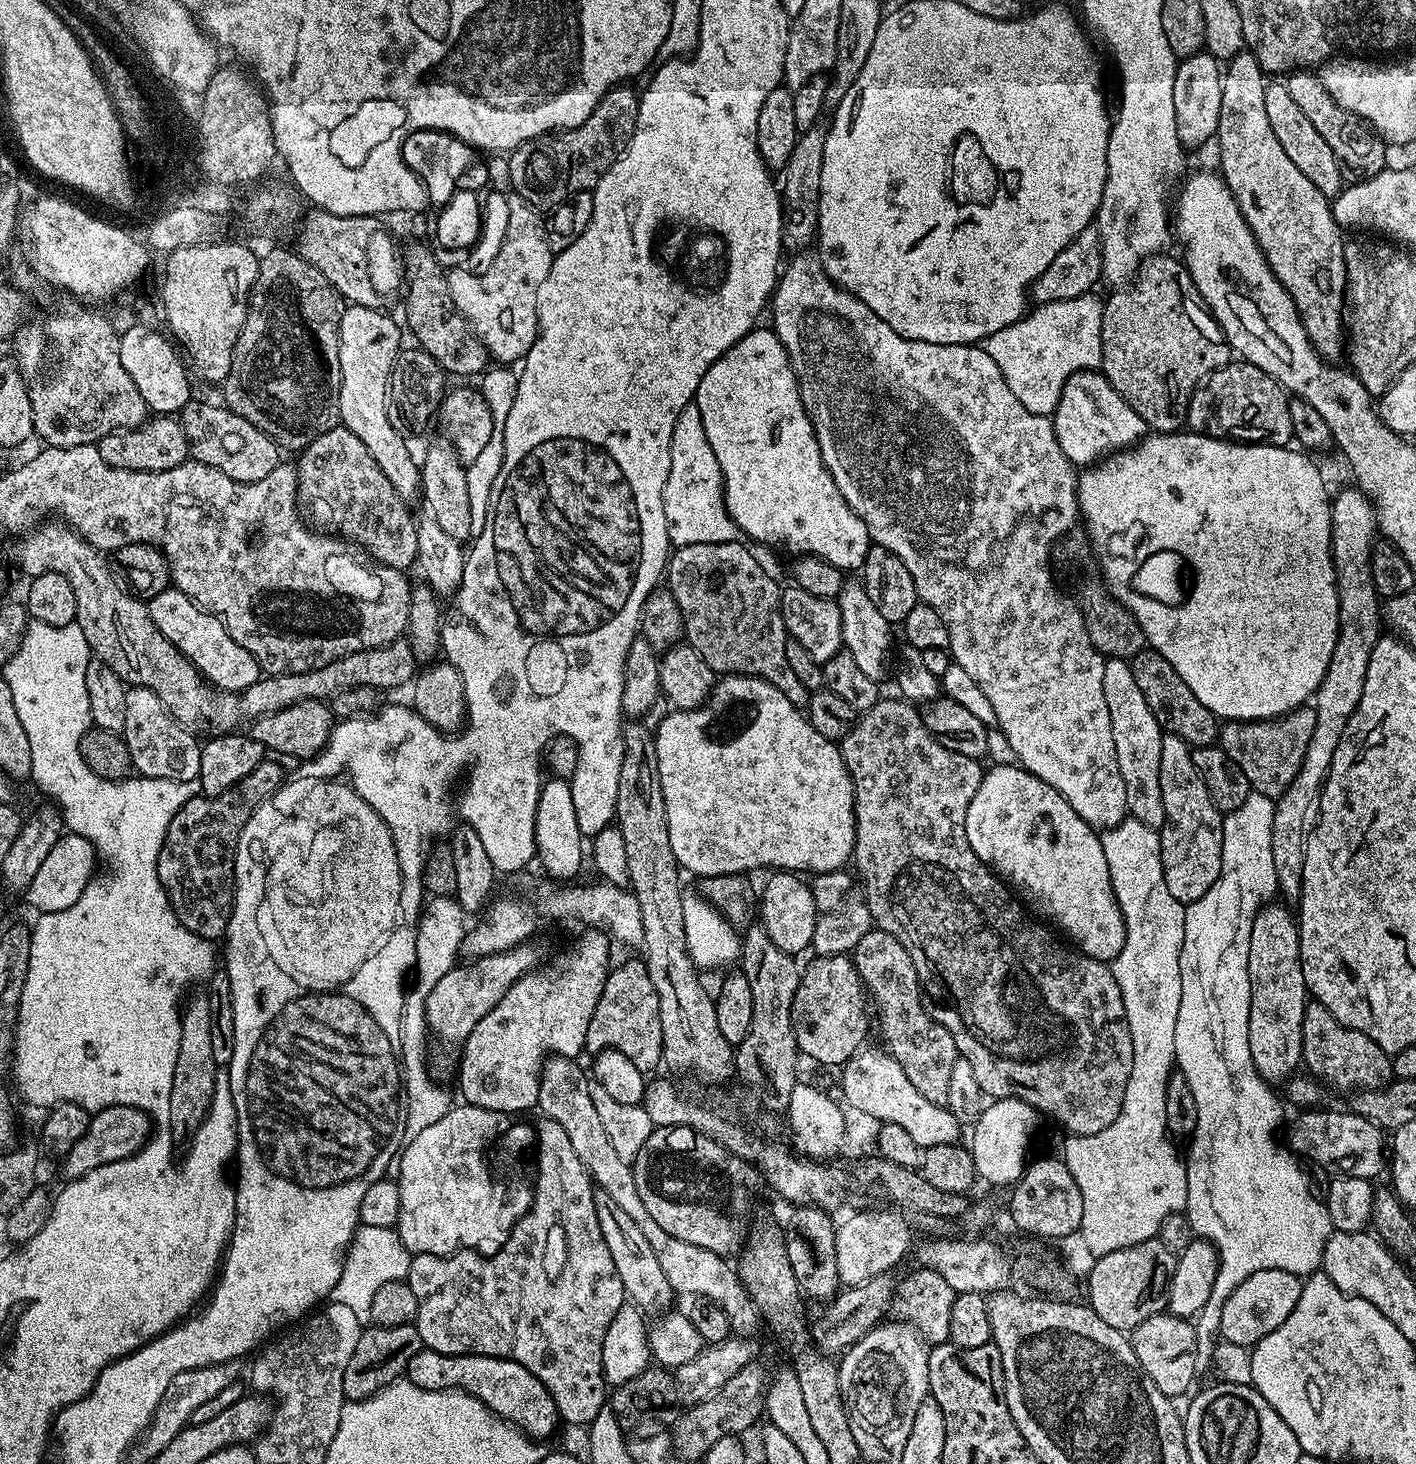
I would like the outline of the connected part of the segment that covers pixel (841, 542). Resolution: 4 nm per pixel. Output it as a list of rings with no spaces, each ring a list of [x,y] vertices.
[[[771,327],[753,328],[741,340],[734,342],[730,350],[723,352],[714,366],[706,370],[702,382],[698,382],[694,402],[702,414],[706,442],[710,442],[722,470],[724,505],[741,533],[749,536],[749,541],[781,544],[795,554],[817,556],[841,570],[863,569],[864,555],[870,547],[866,522],[850,510],[846,498],[842,498],[834,478],[822,462],[816,425],[810,422],[804,409],[790,358]]]

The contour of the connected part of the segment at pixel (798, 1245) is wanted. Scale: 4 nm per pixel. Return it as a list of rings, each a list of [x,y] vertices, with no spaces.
[[[801,1204],[782,1223],[786,1254],[790,1258],[790,1270],[798,1282],[801,1293],[812,1300],[830,1302],[841,1287],[836,1258],[836,1224],[824,1213],[825,1209],[811,1204]]]

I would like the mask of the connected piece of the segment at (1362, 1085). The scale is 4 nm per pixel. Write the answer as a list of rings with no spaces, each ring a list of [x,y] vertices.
[[[1309,1002],[1304,1011],[1303,1063],[1307,1071],[1319,1078],[1325,1085],[1347,1090],[1374,1090],[1383,1088],[1393,1079],[1392,1062],[1389,1053],[1383,1052],[1366,1034],[1342,1026],[1326,1006]]]

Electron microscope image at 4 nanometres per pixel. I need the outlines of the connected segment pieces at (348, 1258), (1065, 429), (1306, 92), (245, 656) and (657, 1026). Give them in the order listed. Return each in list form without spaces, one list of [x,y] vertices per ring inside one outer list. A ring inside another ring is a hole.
[[[360,1224],[344,1253],[343,1280],[334,1286],[331,1303],[354,1310],[354,1314],[362,1322],[371,1321],[370,1302],[374,1302],[374,1294],[382,1286],[386,1286],[386,1282],[407,1280],[412,1257],[413,1253],[409,1252],[395,1228]]]
[[[1081,371],[1073,374],[1062,386],[1061,397],[1050,415],[1054,434],[1058,438],[1058,446],[1062,446],[1062,454],[1077,466],[1092,466],[1101,458],[1126,448],[1131,448],[1144,439],[1146,425],[1128,403],[1110,386],[1103,371]]]
[[[1293,71],[1287,77],[1286,83],[1290,90],[1290,98],[1294,98],[1294,102],[1304,111],[1306,118],[1310,118],[1310,123],[1318,129],[1318,134],[1322,134],[1322,138],[1326,138],[1330,150],[1334,150],[1336,159],[1341,163],[1340,175],[1344,177],[1345,181],[1357,182],[1372,179],[1385,169],[1389,163],[1387,152],[1389,149],[1380,133],[1371,124],[1358,118],[1358,114],[1338,106],[1338,102],[1334,102],[1334,98],[1330,98],[1330,90],[1326,90],[1326,86],[1322,86],[1319,75],[1315,71]]]
[[[170,586],[162,594],[147,601],[148,613],[154,626],[170,641],[185,658],[200,671],[201,676],[221,692],[241,693],[254,681],[261,679],[260,664],[224,628],[224,623],[216,616],[205,612],[199,604],[182,594],[175,586]]]
[[[643,959],[624,960],[609,971],[606,982],[602,986],[602,994],[598,998],[598,1006],[594,1006],[594,1018],[590,1018],[590,1026],[586,1030],[584,1052],[595,1054],[610,1050],[618,1050],[618,1054],[626,1054],[638,1070],[652,1074],[656,1067],[661,1067],[664,1059],[662,1050],[662,1014],[658,1014],[658,990],[654,990],[654,982],[650,982],[650,974],[644,976],[644,990],[638,982],[638,972],[648,972]],[[622,978],[630,978],[626,986]]]

